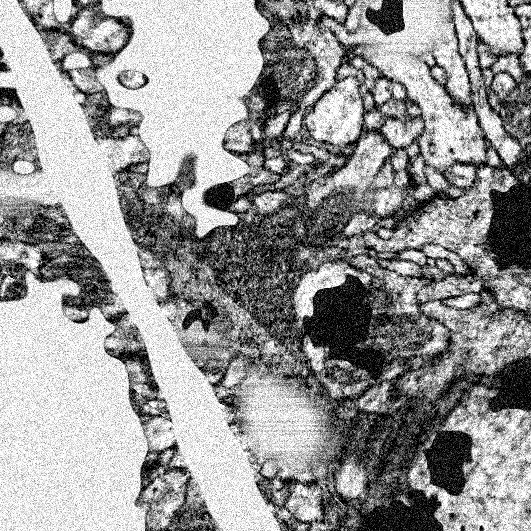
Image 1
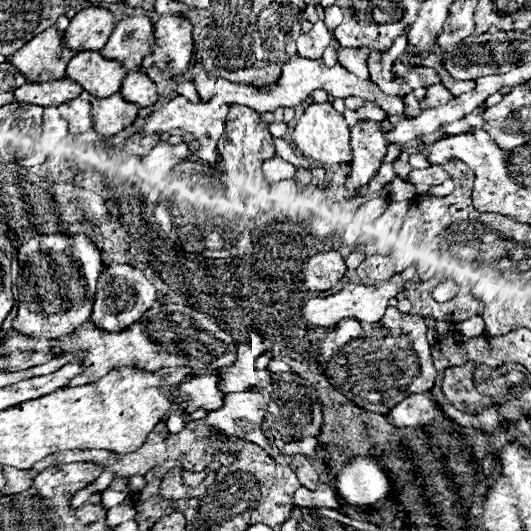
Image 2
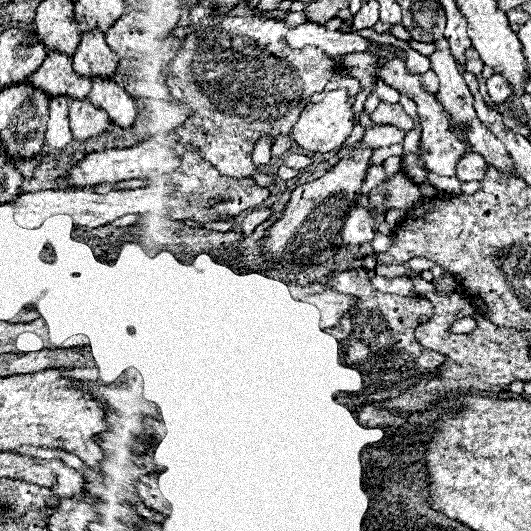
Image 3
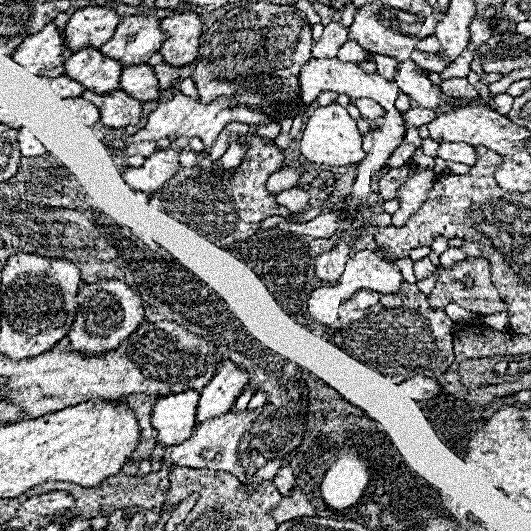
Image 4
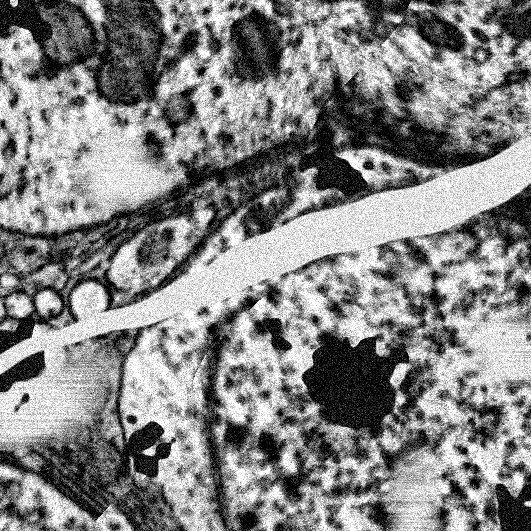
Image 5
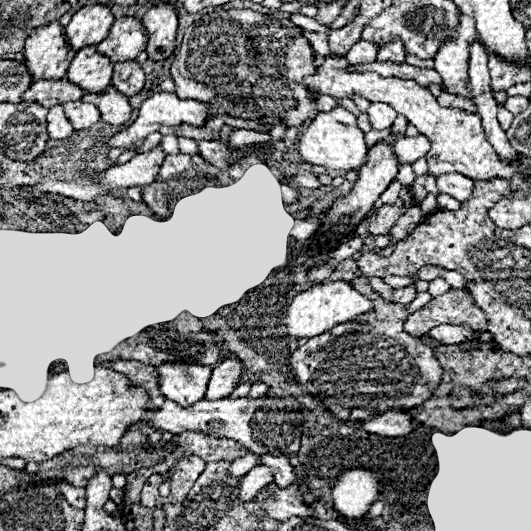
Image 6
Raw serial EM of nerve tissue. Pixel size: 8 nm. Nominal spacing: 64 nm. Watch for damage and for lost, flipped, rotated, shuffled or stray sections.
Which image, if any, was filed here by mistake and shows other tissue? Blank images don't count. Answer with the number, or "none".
5

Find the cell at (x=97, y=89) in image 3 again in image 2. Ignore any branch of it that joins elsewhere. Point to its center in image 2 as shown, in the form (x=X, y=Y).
(x=112, y=115)

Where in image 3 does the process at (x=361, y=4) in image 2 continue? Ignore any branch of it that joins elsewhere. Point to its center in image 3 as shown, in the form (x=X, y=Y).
(x=422, y=12)

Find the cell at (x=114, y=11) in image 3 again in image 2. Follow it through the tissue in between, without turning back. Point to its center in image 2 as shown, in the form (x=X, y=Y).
(x=91, y=29)

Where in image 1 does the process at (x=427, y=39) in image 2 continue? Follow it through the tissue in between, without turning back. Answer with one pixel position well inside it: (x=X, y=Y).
(x=445, y=44)

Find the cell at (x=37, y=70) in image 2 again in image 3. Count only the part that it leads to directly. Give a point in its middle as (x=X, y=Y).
(x=55, y=22)

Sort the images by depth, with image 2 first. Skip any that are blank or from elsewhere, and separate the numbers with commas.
2, 4, 6, 1, 3

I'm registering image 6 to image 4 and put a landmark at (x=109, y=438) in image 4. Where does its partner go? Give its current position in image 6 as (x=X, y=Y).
(x=127, y=402)

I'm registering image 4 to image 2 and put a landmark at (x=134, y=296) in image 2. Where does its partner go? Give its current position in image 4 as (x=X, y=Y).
(x=121, y=312)

